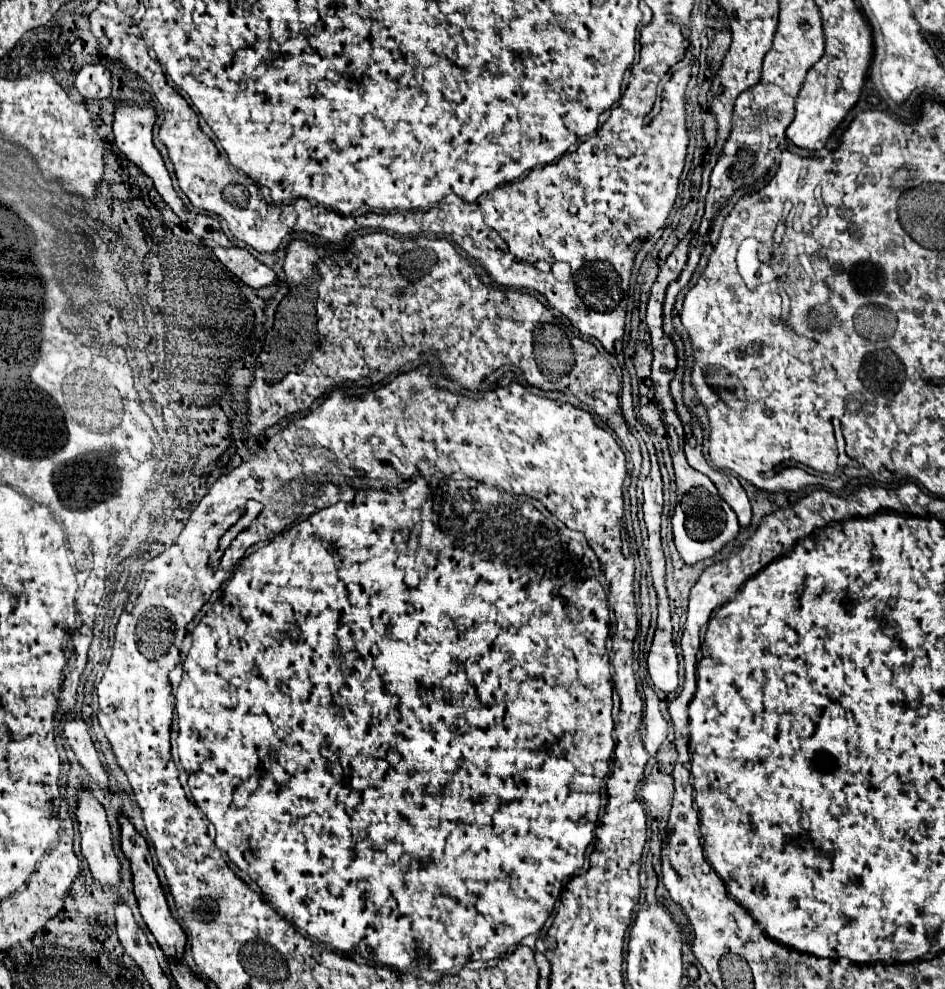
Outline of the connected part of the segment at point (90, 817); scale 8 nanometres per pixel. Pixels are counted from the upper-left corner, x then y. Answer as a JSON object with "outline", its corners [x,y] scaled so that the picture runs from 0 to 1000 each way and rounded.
{"outline":[[[86,801],[81,807],[84,807],[81,829],[84,829],[84,839],[86,839],[86,861],[94,874],[98,888],[111,898],[122,898],[128,894],[128,872],[120,861],[120,845],[117,845],[115,831],[111,827],[111,819],[105,813],[105,809],[96,805],[94,801]]]}

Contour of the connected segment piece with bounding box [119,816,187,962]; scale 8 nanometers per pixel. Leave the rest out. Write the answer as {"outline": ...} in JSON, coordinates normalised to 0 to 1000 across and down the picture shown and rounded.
{"outline":[[[132,825],[126,827],[126,833],[128,833],[128,859],[130,859],[130,863],[134,866],[134,870],[139,872],[141,894],[143,894],[143,900],[145,900],[145,912],[147,912],[149,926],[151,926],[156,938],[160,940],[160,944],[164,946],[168,959],[170,959],[172,965],[177,967],[177,971],[189,973],[189,971],[194,971],[194,961],[196,961],[196,950],[198,950],[198,948],[196,948],[196,942],[192,940],[192,936],[187,934],[187,930],[185,930],[185,928],[181,926],[181,922],[179,922],[179,916],[177,916],[172,898],[170,898],[168,888],[166,888],[166,884],[164,884],[164,878],[162,878],[162,870],[160,870],[158,855],[156,855],[156,851],[153,851],[153,847],[147,845],[147,841],[143,839],[143,835],[141,835]]]}

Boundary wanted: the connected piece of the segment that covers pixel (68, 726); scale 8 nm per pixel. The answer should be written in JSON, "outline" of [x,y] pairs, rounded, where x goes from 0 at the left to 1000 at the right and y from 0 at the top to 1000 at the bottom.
{"outline":[[[71,728],[69,730],[69,746],[71,746],[75,758],[79,760],[84,772],[90,777],[90,781],[101,789],[101,793],[105,797],[111,797],[115,793],[115,787],[113,787],[109,772],[105,770],[103,758],[96,750],[90,730],[88,728]]]}

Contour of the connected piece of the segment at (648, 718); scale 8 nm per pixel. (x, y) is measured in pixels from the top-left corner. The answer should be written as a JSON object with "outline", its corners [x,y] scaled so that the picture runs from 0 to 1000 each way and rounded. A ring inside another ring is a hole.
{"outline":[[[683,692],[680,696],[680,706],[683,706],[683,718],[680,718],[680,732],[683,732],[683,746],[680,746],[680,752],[683,752],[683,758],[693,764],[699,756],[699,752],[704,750],[706,746],[706,738],[708,738],[708,732],[706,728],[702,726],[699,718],[697,718],[697,706],[695,702],[691,700],[689,694]]]}

